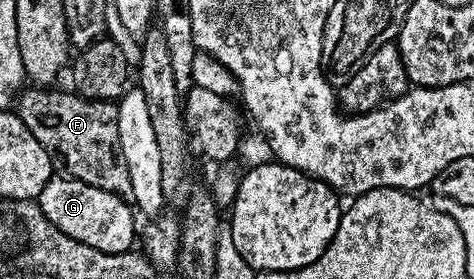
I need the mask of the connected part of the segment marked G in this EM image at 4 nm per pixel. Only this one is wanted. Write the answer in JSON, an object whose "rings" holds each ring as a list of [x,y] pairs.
{"rings":[[[55,175],[35,200],[46,219],[55,223],[63,235],[71,235],[71,239],[79,239],[79,243],[87,243],[87,247],[108,253],[127,253],[134,248],[133,236],[136,233],[138,236],[139,225],[137,229],[133,222],[134,206],[124,197],[71,177]]]}

